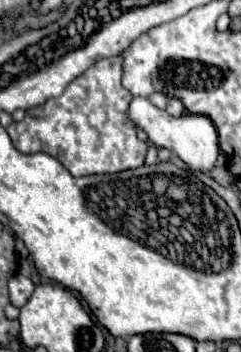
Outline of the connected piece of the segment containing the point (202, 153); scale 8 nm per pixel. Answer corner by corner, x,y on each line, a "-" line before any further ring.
133,98
129,106
129,116
133,118
137,128
143,128
149,136
149,142
155,144
157,148
167,148
175,152
191,170
199,172
211,172
215,168
217,156
219,156
219,146
217,146
217,130
213,122
207,116
197,116
197,114
183,114
179,118
173,118
165,110
153,106
147,98

